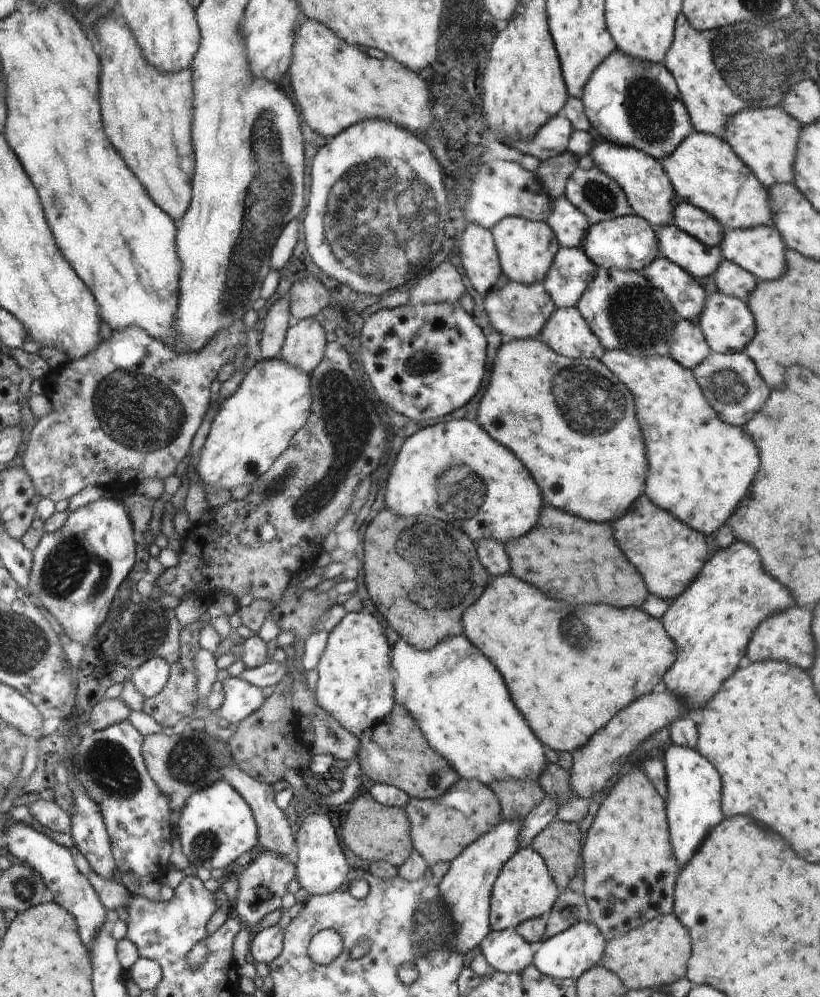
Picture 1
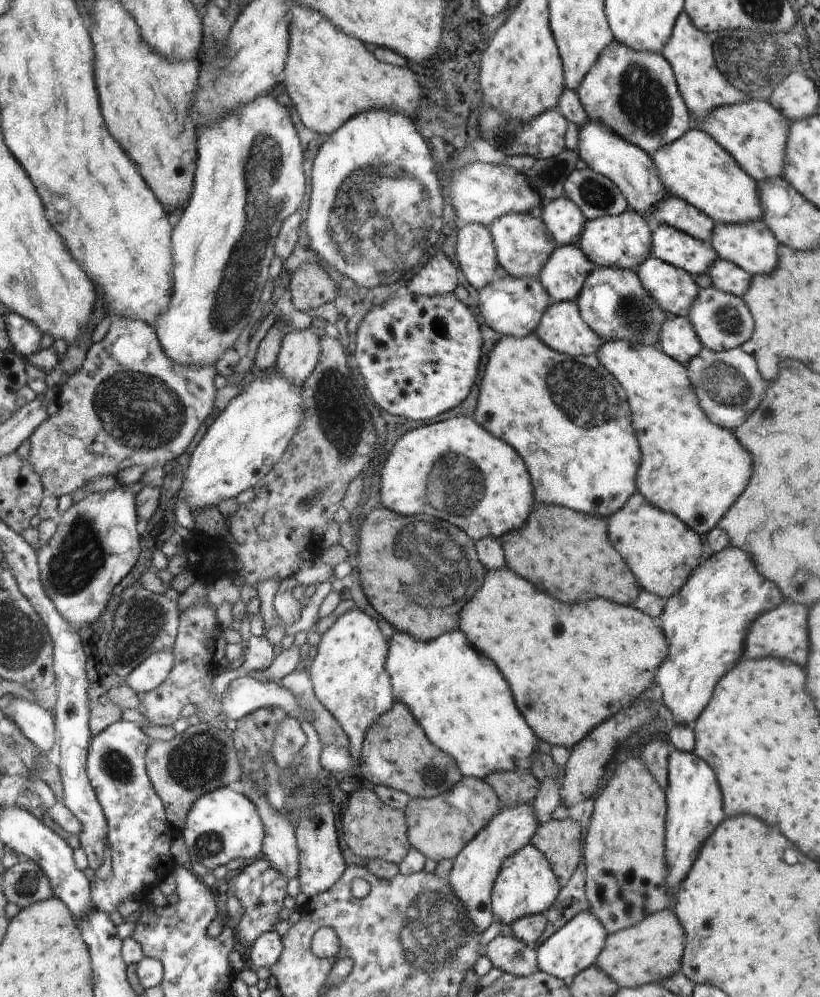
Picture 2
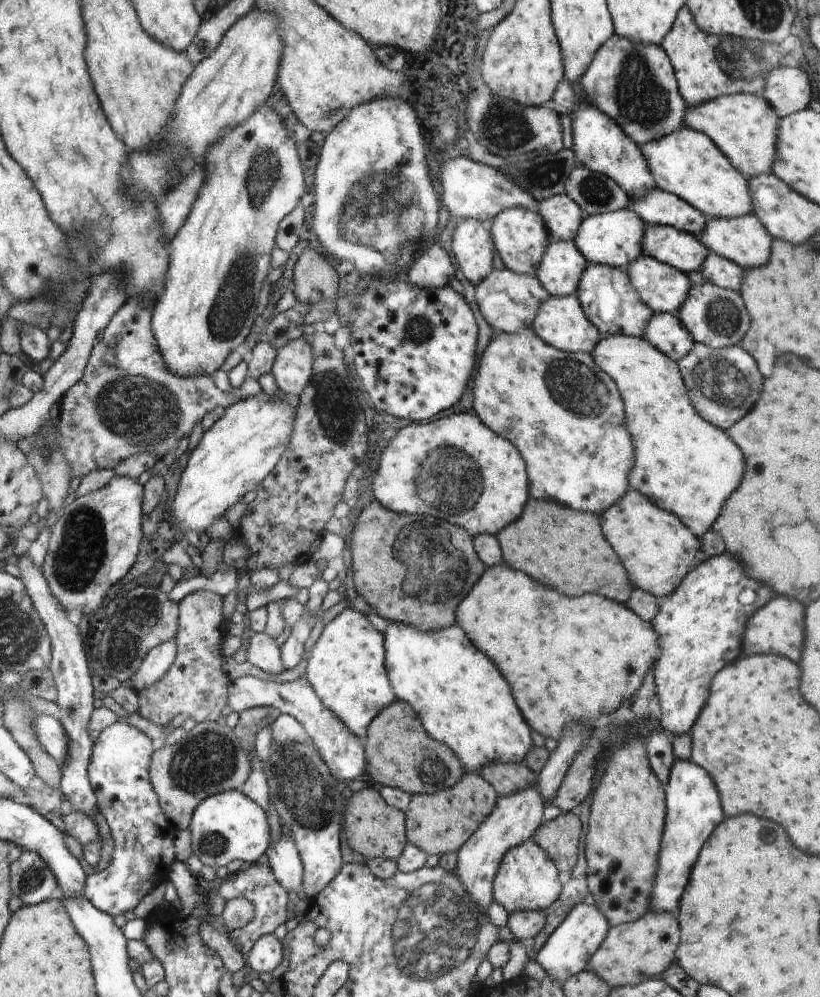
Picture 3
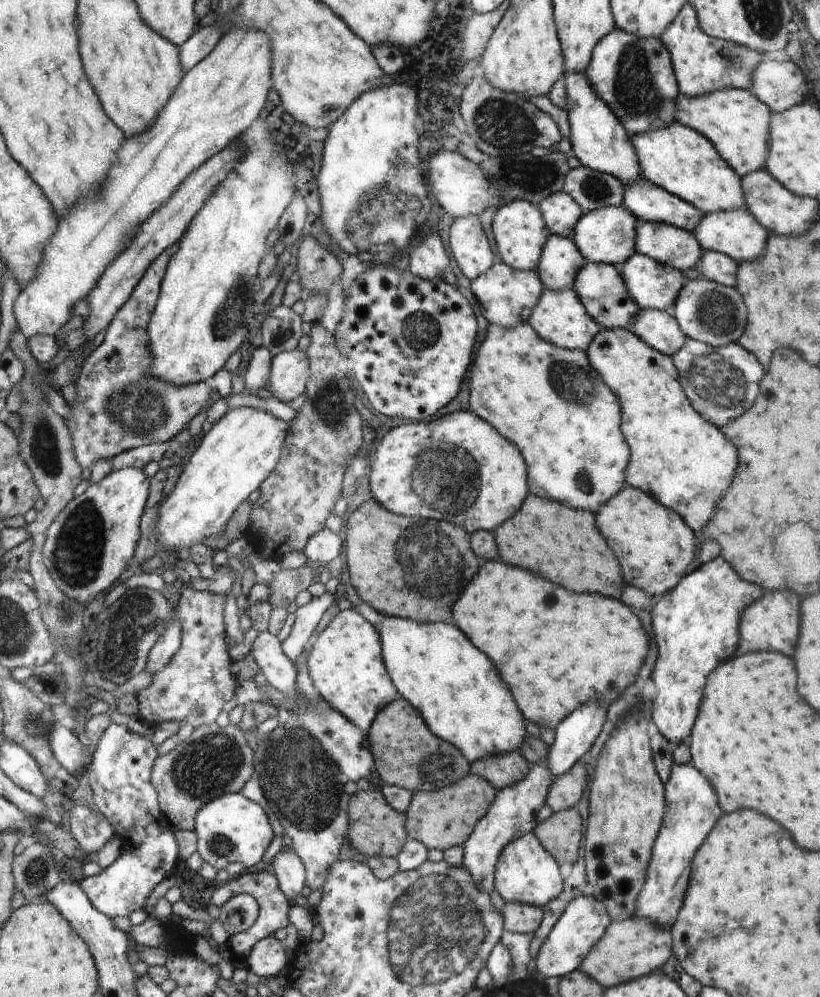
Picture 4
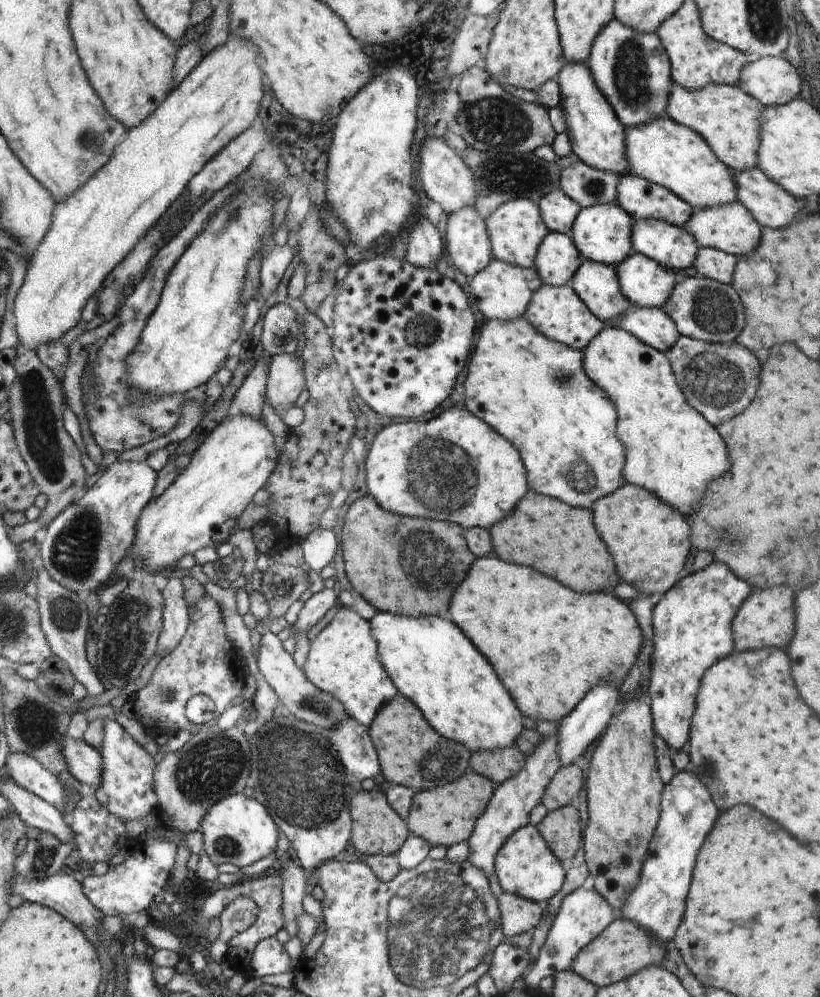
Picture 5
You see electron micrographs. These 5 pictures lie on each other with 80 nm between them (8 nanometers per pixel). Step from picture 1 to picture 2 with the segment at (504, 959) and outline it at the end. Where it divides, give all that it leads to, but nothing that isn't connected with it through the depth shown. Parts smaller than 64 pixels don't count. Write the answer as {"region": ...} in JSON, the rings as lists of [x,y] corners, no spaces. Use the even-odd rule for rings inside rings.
{"region":[[[500,934],[493,938],[485,947],[483,952],[492,963],[503,973],[529,975],[537,968],[537,955],[532,949],[514,934]]]}

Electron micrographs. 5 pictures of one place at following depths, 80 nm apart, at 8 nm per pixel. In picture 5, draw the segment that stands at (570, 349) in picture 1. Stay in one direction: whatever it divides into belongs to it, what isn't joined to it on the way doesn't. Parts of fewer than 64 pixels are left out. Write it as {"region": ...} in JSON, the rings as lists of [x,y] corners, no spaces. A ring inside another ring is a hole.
{"region":[[[543,284],[532,296],[531,304],[528,305],[524,317],[532,322],[536,326],[536,330],[540,330],[544,336],[556,342],[564,343],[576,351],[586,350],[591,341],[606,326],[605,322],[588,308],[570,285],[557,287]]]}

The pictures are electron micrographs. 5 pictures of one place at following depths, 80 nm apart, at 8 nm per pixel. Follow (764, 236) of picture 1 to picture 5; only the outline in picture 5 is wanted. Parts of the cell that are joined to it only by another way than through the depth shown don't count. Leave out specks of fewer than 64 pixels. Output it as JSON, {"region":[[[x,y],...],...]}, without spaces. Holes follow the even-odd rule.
{"region":[[[740,202],[714,208],[696,209],[684,228],[695,237],[700,247],[718,249],[726,254],[736,255],[739,259],[754,254],[754,250],[762,241],[763,234],[763,226]]]}

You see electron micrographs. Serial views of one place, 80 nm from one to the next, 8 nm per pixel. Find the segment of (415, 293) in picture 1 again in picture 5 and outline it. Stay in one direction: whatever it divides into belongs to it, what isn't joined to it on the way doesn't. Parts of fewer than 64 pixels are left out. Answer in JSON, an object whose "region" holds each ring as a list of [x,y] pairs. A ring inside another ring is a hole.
{"region":[[[419,220],[412,226],[405,259],[416,267],[436,269],[444,252],[442,236],[430,220]]]}

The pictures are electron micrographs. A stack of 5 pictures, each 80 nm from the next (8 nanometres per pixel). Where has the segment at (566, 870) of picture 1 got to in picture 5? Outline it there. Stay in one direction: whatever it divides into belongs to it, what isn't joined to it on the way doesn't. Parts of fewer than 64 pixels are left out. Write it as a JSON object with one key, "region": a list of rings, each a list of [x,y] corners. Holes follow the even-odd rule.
{"region":[[[563,806],[558,810],[548,811],[535,827],[547,842],[548,848],[560,860],[572,860],[578,852],[582,838],[578,808]]]}

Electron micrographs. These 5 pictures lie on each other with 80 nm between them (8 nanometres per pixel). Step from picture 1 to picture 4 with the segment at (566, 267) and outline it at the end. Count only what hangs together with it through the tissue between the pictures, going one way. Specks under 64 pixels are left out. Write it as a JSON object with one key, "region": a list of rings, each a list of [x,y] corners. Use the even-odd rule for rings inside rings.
{"region":[[[551,235],[544,243],[536,271],[546,290],[570,290],[574,288],[578,274],[587,263],[572,239]]]}

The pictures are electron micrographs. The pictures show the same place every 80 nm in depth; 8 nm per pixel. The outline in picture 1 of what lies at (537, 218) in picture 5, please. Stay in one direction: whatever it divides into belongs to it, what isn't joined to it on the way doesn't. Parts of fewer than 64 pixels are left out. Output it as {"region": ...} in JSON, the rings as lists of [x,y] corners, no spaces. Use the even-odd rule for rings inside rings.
{"region":[[[504,217],[491,229],[492,234],[495,234],[500,264],[509,280],[524,285],[543,282],[556,253],[561,249],[551,226],[547,222],[531,221],[522,217]]]}

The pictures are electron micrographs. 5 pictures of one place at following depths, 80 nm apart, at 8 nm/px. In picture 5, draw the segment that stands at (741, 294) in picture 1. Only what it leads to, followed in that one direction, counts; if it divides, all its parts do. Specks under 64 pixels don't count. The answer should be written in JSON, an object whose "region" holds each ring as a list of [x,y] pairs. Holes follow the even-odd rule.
{"region":[[[699,247],[698,256],[694,262],[698,275],[725,285],[731,284],[734,280],[734,272],[738,265],[739,258],[736,255],[706,247]]]}

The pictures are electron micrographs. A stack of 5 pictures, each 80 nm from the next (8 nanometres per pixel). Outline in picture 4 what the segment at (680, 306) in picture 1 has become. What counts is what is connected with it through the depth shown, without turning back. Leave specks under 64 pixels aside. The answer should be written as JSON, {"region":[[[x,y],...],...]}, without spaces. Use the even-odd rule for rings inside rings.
{"region":[[[642,253],[632,256],[619,269],[629,293],[642,309],[670,312],[684,290],[686,280],[678,269]]]}

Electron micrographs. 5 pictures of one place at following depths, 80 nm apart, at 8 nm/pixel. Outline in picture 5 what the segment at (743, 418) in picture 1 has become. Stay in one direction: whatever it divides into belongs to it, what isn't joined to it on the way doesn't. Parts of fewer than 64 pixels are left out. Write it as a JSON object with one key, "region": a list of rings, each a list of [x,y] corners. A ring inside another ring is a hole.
{"region":[[[680,335],[675,345],[663,353],[670,361],[677,385],[685,399],[714,427],[744,412],[756,396],[760,382],[758,358],[736,341],[728,344],[707,343]]]}

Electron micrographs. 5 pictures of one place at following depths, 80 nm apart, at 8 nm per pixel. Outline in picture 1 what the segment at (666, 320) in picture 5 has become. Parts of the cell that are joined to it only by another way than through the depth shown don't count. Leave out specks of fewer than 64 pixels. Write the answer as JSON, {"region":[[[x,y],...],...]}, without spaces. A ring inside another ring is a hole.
{"region":[[[688,319],[676,325],[668,346],[669,356],[688,369],[695,369],[712,351],[702,327]]]}

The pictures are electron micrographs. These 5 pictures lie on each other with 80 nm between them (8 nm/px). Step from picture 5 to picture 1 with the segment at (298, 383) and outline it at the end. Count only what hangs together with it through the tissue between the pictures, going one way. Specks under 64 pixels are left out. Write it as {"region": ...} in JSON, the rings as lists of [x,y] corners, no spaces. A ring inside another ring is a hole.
{"region":[[[313,317],[293,322],[285,334],[279,356],[310,375],[323,360],[327,346],[326,333]]]}

